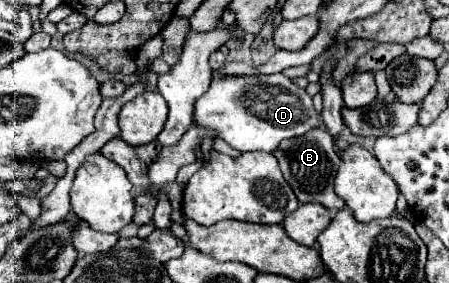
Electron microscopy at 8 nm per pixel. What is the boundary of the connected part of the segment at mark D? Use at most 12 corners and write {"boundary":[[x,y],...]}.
{"boundary":[[283,73],[211,81],[195,121],[273,153],[323,125]]}

